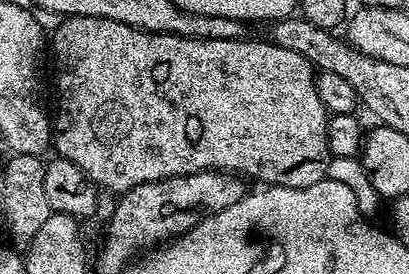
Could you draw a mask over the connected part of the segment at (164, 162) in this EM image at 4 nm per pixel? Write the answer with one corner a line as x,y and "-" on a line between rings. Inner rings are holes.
65,16
52,31
54,67
58,70
58,112
53,112
52,115
53,150
61,158
72,161
72,165
83,171
95,187
107,187
105,190
110,193
121,193
136,185
201,171
229,171
247,180
259,179
259,184
271,187
316,185
326,178
326,170
332,158
326,136
328,112
324,109
320,93
314,84
316,68
309,59
300,57
300,53
280,49
280,45
273,41
265,42
261,43
253,37
232,41
185,39
179,35
158,35
155,31
141,31
132,25
124,25
120,21
104,17

